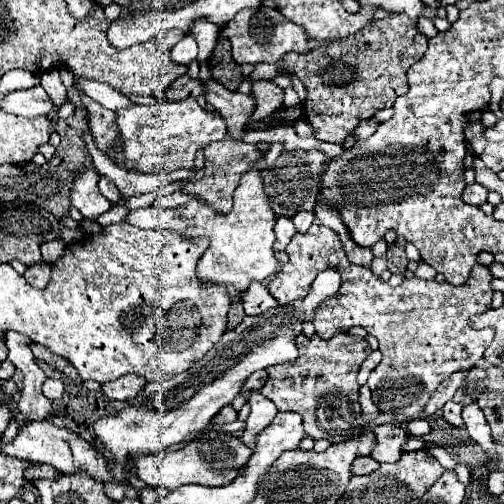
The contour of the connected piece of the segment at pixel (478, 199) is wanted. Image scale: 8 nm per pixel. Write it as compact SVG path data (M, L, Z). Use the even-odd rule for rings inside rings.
M476 182L466 186L464 192L462 192L462 200L466 204L472 204L472 206L482 206L486 202L486 198L488 198L488 190L484 186L476 184Z

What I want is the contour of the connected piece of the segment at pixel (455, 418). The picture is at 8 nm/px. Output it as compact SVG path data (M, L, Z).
M450 400L450 402L442 408L442 418L444 418L448 424L464 430L464 422L462 422L462 418L460 418L460 412L462 412L462 406L460 406L458 402Z

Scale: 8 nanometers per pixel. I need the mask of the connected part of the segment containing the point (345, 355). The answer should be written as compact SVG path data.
M300 334L298 342L298 358L294 362L270 366L267 383L261 393L276 404L278 410L298 412L304 420L304 430L312 440L332 440L344 430L362 426L362 406L358 402L358 382L352 380L360 370L360 364L370 354L370 346L366 338L352 334L336 334L330 340L322 340L320 336L306 338Z

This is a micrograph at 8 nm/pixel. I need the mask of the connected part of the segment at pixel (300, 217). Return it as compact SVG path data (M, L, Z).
M300 212L300 214L296 214L296 216L292 218L292 222L294 222L294 226L296 226L296 232L304 234L304 232L308 232L308 228L312 226L314 214L312 214L312 212Z

